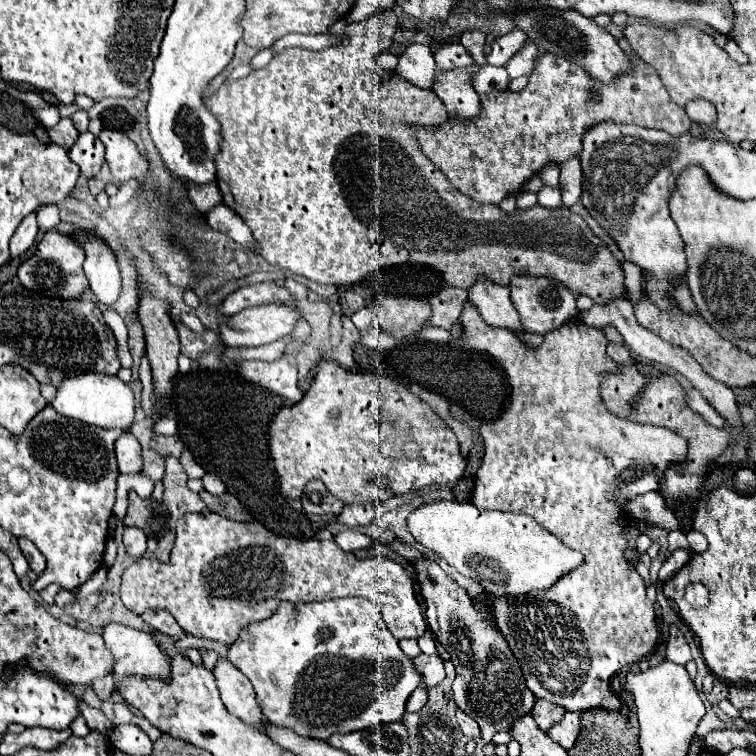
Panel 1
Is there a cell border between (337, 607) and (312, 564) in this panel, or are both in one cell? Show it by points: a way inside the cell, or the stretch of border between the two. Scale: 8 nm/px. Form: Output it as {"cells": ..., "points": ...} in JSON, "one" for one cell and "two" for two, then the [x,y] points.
{"cells":"two","points":[[254,622],[270,618],[281,603],[312,603],[351,595],[361,596],[371,600],[381,608],[388,630],[399,641]]}

